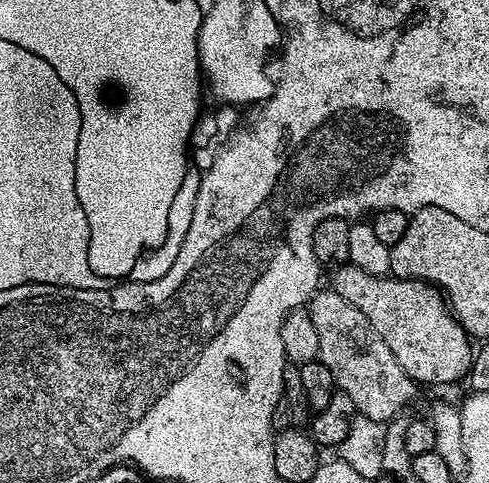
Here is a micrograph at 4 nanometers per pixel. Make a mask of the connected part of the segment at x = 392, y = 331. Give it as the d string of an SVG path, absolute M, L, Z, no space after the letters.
M350 262L338 265L332 272L330 287L369 318L369 326L381 334L385 346L393 350L393 358L401 362L401 370L416 385L455 384L470 373L472 337L451 313L442 292L421 280L401 280L390 274L370 276Z

